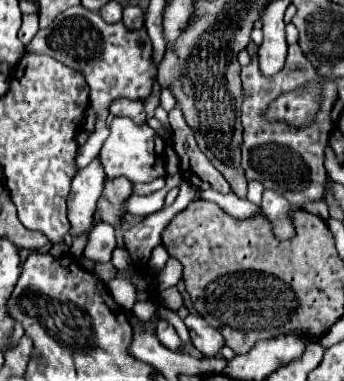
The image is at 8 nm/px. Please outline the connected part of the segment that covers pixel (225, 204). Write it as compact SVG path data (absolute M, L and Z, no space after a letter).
M208 189L208 191L202 191L200 195L202 195L202 199L206 199L206 201L218 203L228 215L238 217L238 219L248 219L248 217L254 217L254 215L260 213L260 209L258 209L254 203L250 203L248 199L240 199L240 197L234 195L232 191L224 195L224 193L210 191L210 189Z

